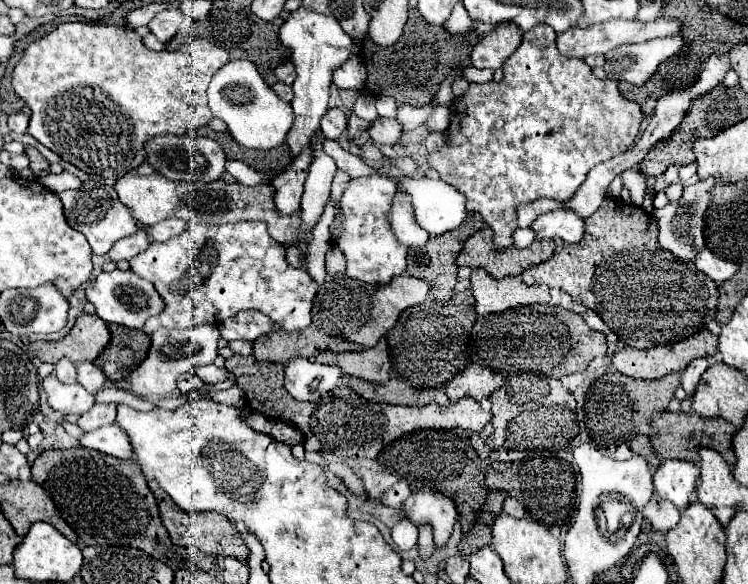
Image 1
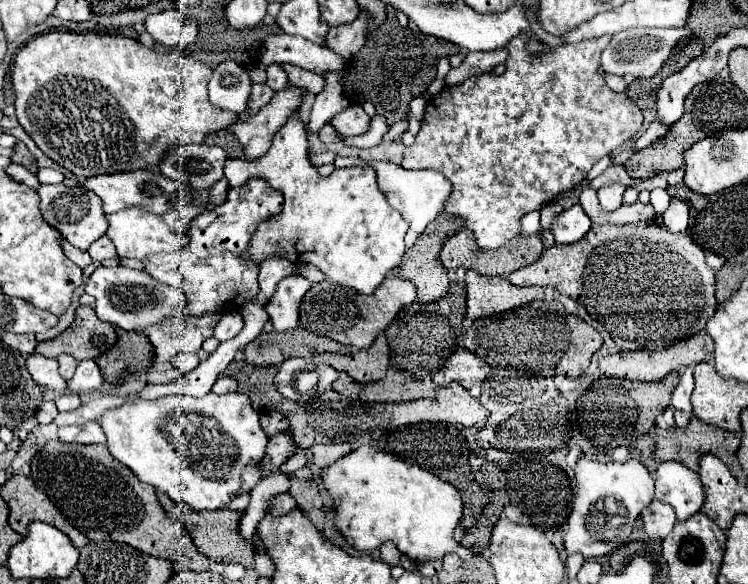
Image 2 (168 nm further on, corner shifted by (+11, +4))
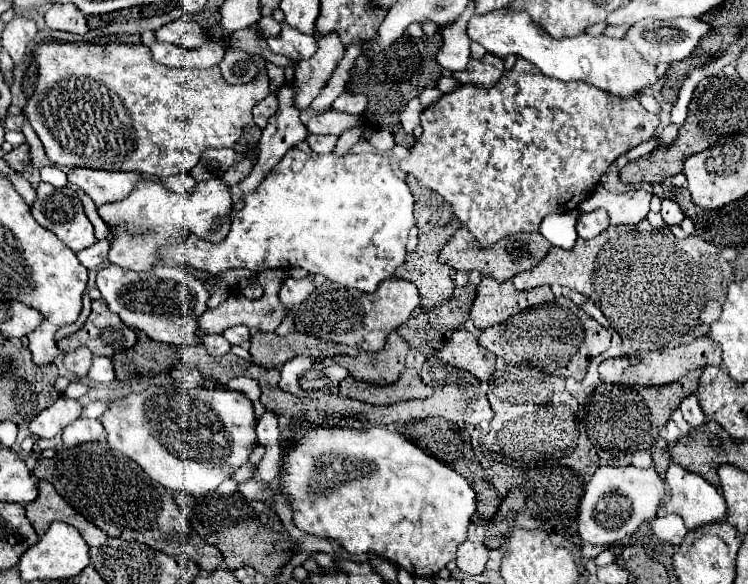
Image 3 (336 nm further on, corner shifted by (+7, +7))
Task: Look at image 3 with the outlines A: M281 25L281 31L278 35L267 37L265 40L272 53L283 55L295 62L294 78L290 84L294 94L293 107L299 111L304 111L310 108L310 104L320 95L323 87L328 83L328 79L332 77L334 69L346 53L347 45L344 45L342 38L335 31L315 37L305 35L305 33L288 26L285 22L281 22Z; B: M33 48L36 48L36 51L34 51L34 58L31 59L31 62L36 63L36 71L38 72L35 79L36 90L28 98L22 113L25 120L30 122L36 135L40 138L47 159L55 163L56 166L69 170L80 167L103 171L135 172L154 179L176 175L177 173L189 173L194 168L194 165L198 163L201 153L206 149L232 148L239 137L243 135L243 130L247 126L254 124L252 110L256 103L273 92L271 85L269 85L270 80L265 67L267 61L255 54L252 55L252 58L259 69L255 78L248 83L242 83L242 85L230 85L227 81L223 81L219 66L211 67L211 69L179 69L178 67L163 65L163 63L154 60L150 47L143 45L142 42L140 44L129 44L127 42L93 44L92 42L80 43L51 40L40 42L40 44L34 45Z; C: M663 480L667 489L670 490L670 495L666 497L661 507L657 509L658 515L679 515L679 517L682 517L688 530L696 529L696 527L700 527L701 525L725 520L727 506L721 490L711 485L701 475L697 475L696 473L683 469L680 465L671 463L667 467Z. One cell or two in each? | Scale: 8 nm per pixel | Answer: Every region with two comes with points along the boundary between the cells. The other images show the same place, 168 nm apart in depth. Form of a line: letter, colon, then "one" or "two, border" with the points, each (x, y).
A: two, border (316, 37), (317, 49), (313, 54), (295, 63)
B: one
C: one

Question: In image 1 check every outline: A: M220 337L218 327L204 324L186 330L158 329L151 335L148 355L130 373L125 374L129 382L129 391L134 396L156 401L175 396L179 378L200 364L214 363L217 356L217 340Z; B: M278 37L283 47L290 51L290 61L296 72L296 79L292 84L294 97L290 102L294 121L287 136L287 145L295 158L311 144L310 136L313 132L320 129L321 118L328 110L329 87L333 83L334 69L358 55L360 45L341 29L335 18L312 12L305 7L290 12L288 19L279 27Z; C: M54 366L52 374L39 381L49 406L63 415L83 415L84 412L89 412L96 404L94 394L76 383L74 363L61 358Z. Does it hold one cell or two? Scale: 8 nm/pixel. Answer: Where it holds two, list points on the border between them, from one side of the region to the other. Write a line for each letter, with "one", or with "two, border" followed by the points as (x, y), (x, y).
A: one
B: one
C: two, border (52, 372), (63, 383), (75, 383)

